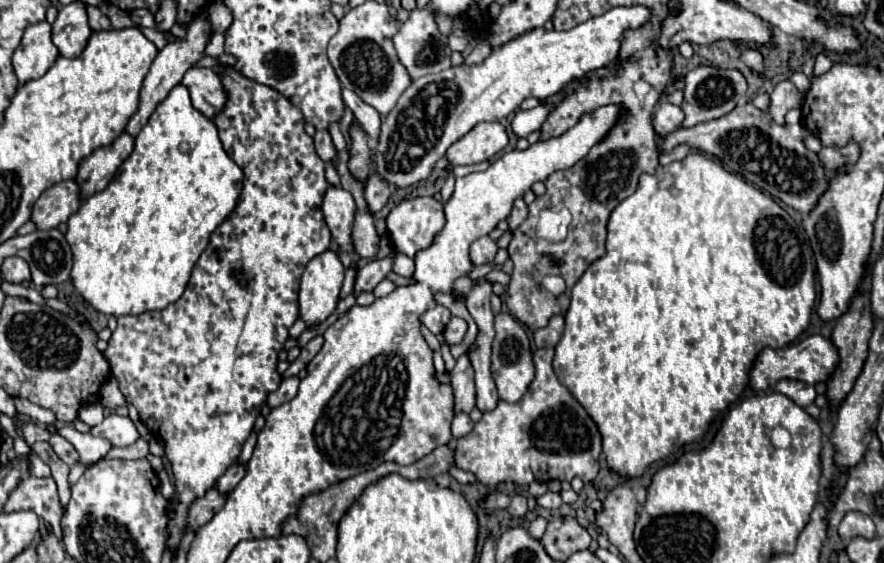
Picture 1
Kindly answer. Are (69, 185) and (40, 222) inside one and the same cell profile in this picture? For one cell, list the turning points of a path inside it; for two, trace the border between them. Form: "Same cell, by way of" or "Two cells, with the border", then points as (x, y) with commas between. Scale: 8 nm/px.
Same cell, by way of (72, 194), (48, 222)

